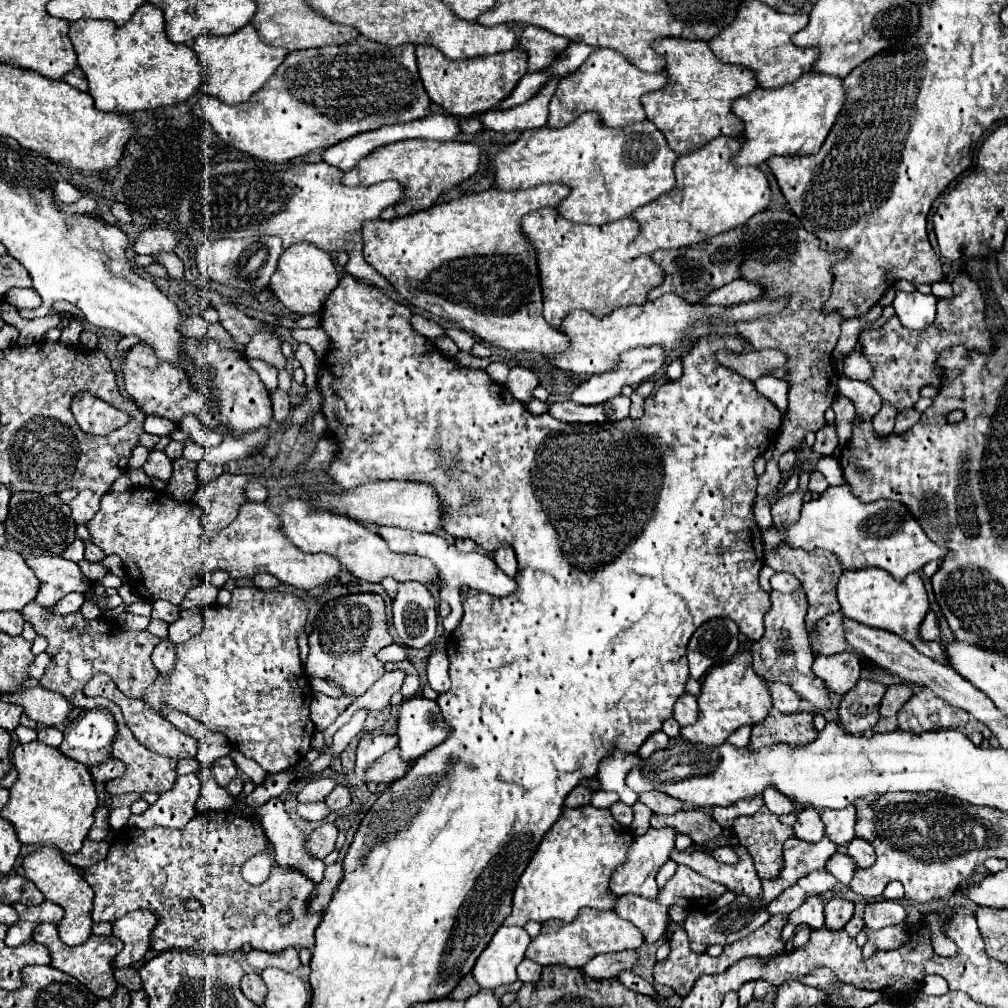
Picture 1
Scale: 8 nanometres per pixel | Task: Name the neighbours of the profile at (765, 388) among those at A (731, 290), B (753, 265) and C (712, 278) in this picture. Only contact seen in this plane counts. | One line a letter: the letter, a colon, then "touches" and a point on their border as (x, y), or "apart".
A: apart
B: touches (787, 391)
C: apart

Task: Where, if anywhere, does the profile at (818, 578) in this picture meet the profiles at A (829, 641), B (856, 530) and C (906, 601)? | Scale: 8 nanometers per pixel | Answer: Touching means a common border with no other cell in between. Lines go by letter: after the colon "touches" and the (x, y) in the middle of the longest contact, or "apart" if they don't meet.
A: touches (822, 618)
B: touches (809, 550)
C: touches (836, 591)

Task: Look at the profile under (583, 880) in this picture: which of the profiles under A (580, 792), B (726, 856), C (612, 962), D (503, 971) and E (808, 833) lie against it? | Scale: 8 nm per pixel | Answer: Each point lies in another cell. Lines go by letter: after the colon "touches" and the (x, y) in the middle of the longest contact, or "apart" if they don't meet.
A: touches (577, 808)
B: apart
C: apart
D: touches (512, 925)
E: apart

